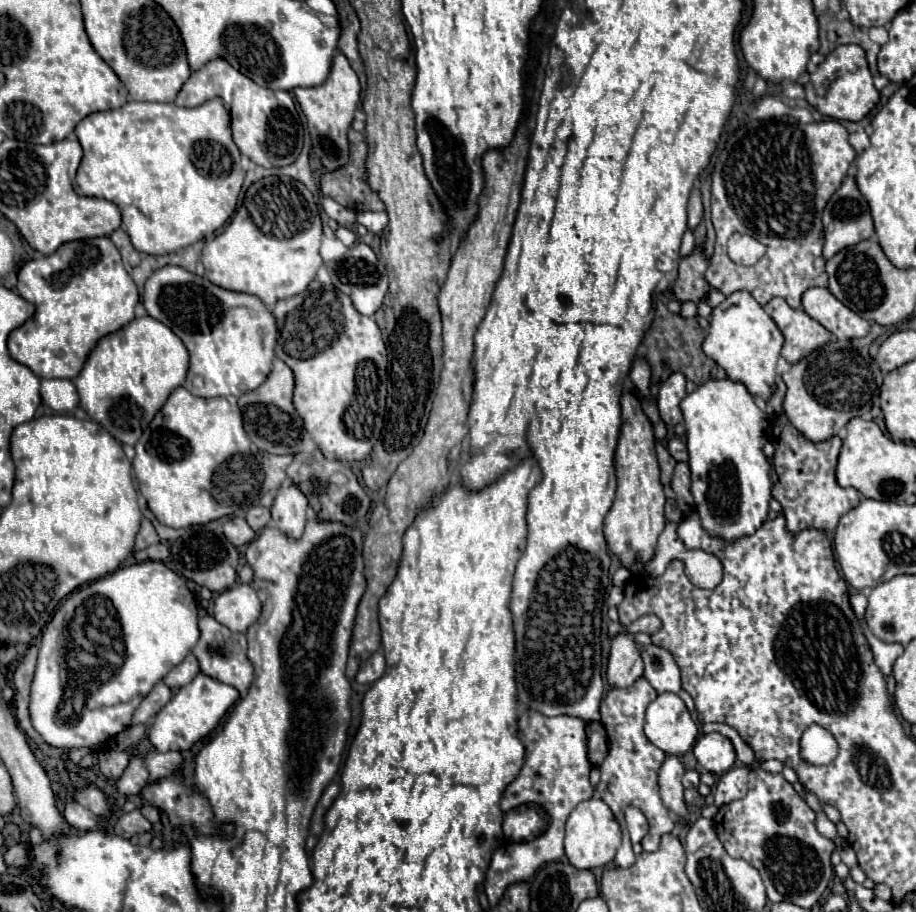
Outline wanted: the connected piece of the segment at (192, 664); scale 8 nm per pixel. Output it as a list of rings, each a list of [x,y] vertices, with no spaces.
[[[189,654],[179,666],[175,666],[175,668],[163,678],[163,682],[165,682],[171,690],[177,690],[177,688],[189,684],[197,674],[199,674],[199,664],[197,664],[195,656]]]

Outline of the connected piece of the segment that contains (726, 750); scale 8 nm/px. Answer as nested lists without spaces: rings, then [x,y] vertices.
[[[719,732],[703,734],[701,738],[697,738],[697,742],[693,746],[693,752],[695,752],[697,762],[713,774],[727,772],[735,764],[733,744],[731,744],[729,738],[721,736]]]

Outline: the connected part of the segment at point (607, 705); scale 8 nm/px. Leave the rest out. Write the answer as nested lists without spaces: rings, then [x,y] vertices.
[[[641,676],[633,686],[609,690],[609,694],[601,702],[601,722],[607,730],[609,754],[607,754],[605,762],[599,766],[601,782],[597,786],[597,796],[613,810],[613,814],[623,830],[623,844],[619,846],[617,856],[615,856],[615,864],[619,868],[627,868],[635,862],[635,854],[633,854],[629,832],[625,828],[625,818],[623,818],[623,810],[629,804],[635,804],[649,822],[649,832],[641,840],[641,846],[645,852],[657,850],[661,834],[671,832],[675,826],[673,816],[669,814],[669,810],[663,806],[663,802],[659,798],[659,786],[657,786],[657,770],[661,768],[661,762],[665,762],[667,756],[663,750],[655,748],[643,734],[645,710],[655,698],[657,698],[657,692],[653,690],[653,686],[649,686],[647,678]]]

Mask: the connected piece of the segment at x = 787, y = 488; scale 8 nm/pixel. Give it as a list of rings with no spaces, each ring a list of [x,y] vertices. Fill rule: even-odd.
[[[777,416],[771,428],[771,444],[775,446],[773,468],[779,478],[777,488],[773,488],[773,496],[777,496],[783,506],[787,530],[791,534],[797,534],[805,528],[825,532],[835,530],[839,518],[861,502],[861,494],[855,488],[841,488],[835,480],[841,438],[833,436],[825,442],[809,442],[785,416]]]

